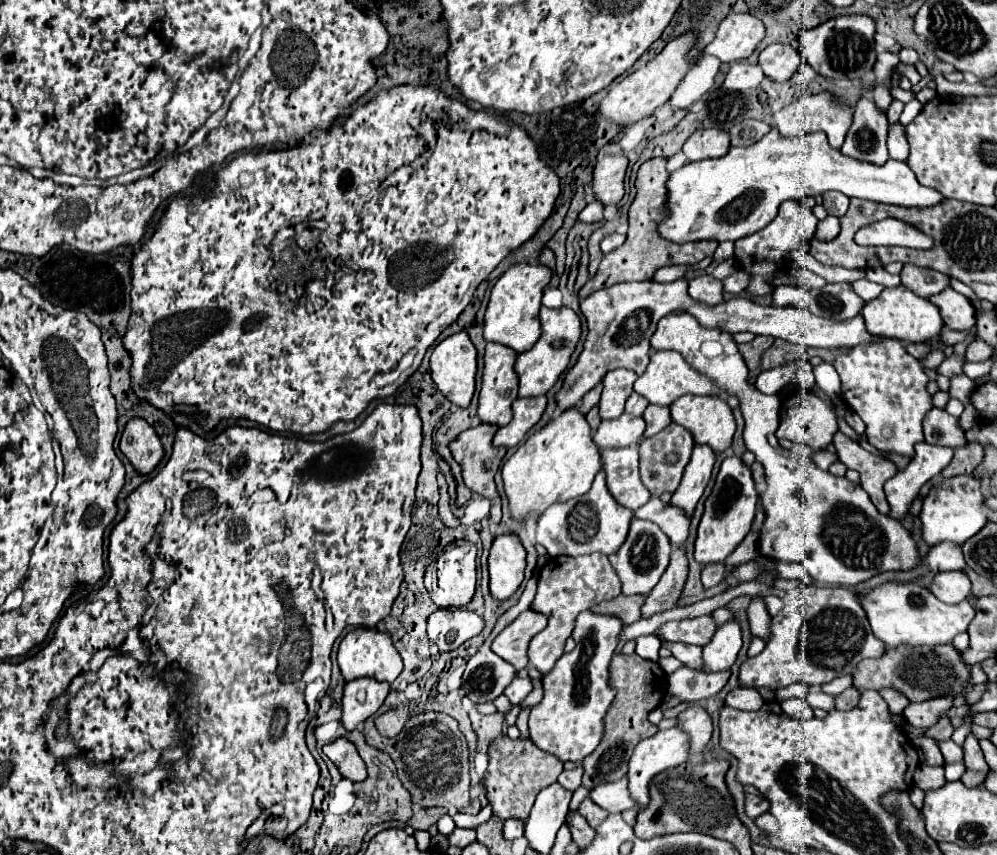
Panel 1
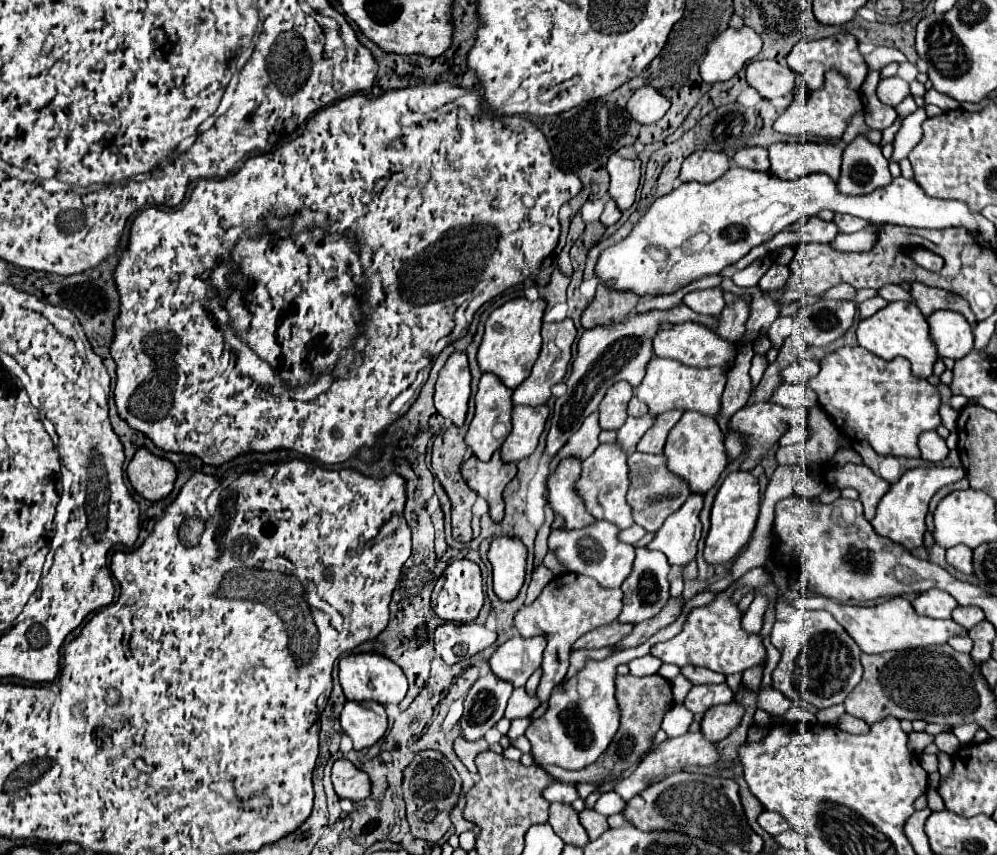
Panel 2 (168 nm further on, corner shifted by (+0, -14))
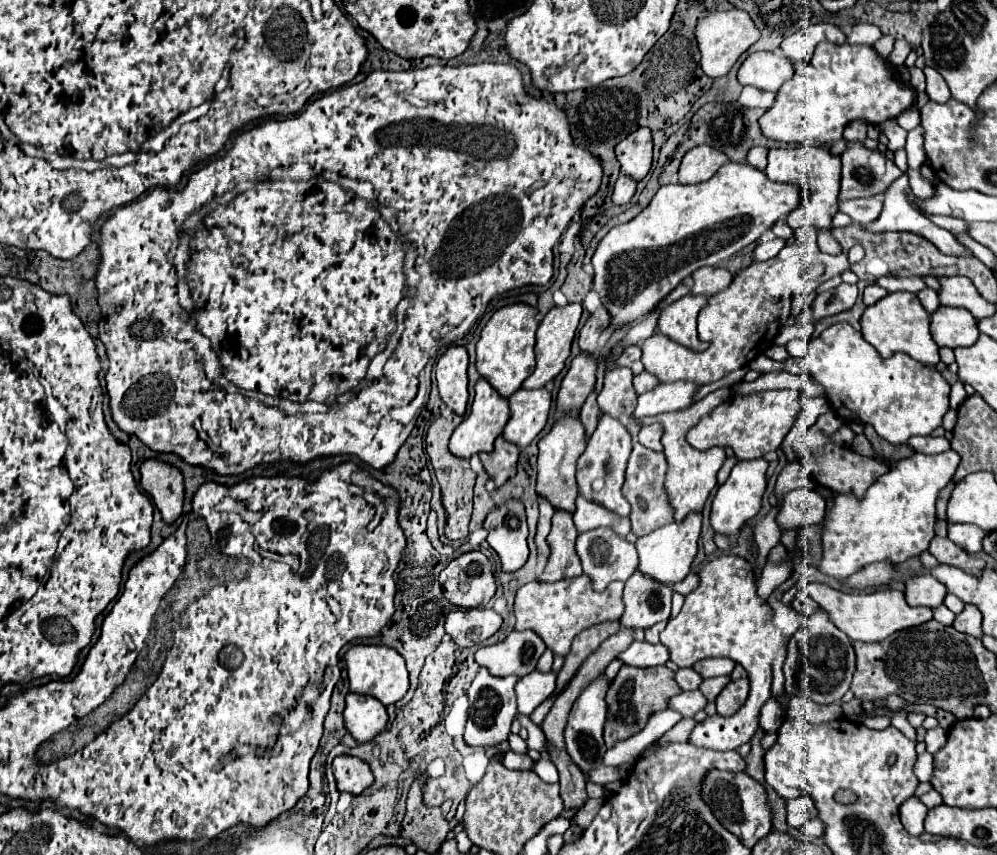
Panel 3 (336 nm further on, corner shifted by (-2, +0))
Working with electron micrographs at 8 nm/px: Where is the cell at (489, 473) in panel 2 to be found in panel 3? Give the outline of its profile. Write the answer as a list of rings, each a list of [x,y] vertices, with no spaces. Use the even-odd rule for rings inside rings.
[[[502,436],[496,438],[492,452],[480,452],[478,454],[486,474],[496,482],[496,488],[500,488],[506,480],[510,480],[516,474],[516,462],[518,462],[518,446],[506,442]]]

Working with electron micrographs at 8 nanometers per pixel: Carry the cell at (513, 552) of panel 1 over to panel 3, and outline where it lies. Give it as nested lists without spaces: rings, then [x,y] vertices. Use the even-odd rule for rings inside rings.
[[[508,500],[486,516],[484,528],[488,530],[488,544],[502,560],[502,570],[520,570],[528,558],[528,526],[524,506],[518,500]]]

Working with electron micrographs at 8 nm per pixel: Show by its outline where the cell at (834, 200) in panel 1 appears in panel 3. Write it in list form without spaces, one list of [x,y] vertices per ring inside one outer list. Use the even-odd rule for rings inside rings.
[[[882,196],[842,200],[838,206],[840,206],[840,212],[844,212],[844,214],[848,214],[852,218],[852,222],[868,224],[870,220],[878,218],[878,212],[882,210]]]

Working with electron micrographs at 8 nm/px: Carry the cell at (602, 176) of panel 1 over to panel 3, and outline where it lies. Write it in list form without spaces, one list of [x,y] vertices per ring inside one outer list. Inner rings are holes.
[[[638,128],[616,144],[616,158],[624,176],[640,182],[652,166],[652,134],[648,128]]]

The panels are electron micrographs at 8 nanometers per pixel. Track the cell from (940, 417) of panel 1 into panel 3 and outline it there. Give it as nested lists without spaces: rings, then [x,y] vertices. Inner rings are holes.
[[[914,436],[908,440],[908,444],[916,450],[916,452],[922,452],[922,454],[940,454],[940,452],[946,452],[950,448],[950,442],[942,436]]]

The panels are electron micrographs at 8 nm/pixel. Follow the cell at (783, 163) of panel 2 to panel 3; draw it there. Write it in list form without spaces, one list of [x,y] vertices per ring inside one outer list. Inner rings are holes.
[[[798,144],[792,148],[770,148],[768,152],[768,166],[766,166],[766,176],[770,180],[778,180],[778,182],[798,182],[804,188],[804,200],[802,200],[802,210],[794,210],[790,212],[790,216],[786,218],[790,228],[800,228],[800,226],[816,226],[822,228],[820,236],[818,236],[818,246],[822,248],[822,252],[830,252],[830,254],[838,254],[838,242],[828,234],[828,230],[832,228],[830,220],[838,210],[838,184],[840,184],[840,156],[832,154],[828,146],[806,146],[806,144]]]

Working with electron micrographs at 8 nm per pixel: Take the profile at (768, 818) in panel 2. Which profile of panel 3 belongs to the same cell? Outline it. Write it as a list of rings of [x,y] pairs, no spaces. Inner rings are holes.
[[[810,796],[786,800],[786,822],[788,822],[788,826],[802,828],[802,824],[806,824],[814,816],[818,816],[818,810],[816,810]]]

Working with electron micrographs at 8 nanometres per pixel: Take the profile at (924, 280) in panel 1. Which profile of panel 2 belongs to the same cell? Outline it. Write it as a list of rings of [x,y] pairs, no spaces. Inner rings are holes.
[[[914,282],[912,284],[912,290],[910,294],[914,296],[916,300],[916,306],[922,310],[922,314],[928,318],[930,314],[938,312],[938,310],[952,310],[952,312],[958,312],[962,314],[972,326],[978,322],[976,316],[972,314],[968,302],[948,290],[942,290],[942,288],[932,288],[932,286],[926,286],[926,284],[918,284]]]

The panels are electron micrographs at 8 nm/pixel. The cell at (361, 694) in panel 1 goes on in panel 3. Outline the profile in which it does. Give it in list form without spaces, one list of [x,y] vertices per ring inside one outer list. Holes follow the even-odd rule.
[[[354,692],[346,696],[344,724],[360,744],[370,742],[386,726],[386,722],[388,722],[386,706],[376,698]]]

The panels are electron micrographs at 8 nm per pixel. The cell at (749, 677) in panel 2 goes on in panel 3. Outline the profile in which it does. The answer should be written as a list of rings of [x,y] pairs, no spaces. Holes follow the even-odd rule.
[[[748,678],[730,682],[716,698],[716,712],[720,716],[734,716],[742,708],[742,704],[746,704],[748,692],[750,692]]]

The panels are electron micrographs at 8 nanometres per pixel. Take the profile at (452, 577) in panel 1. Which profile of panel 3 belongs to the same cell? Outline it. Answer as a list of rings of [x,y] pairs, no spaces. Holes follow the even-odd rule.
[[[482,552],[454,558],[440,572],[440,584],[446,600],[458,608],[482,608],[496,592],[490,560]]]

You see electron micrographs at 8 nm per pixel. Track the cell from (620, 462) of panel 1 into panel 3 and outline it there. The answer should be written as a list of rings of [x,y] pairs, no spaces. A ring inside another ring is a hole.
[[[604,414],[602,420],[598,422],[596,432],[588,440],[586,450],[578,458],[578,468],[576,468],[578,492],[586,500],[602,504],[604,508],[616,512],[618,516],[628,516],[630,514],[630,504],[622,496],[620,488],[624,484],[624,470],[626,470],[626,462],[628,462],[630,452],[632,452],[632,440],[630,440],[630,434],[624,428],[624,424],[620,420],[610,418],[610,416]]]

